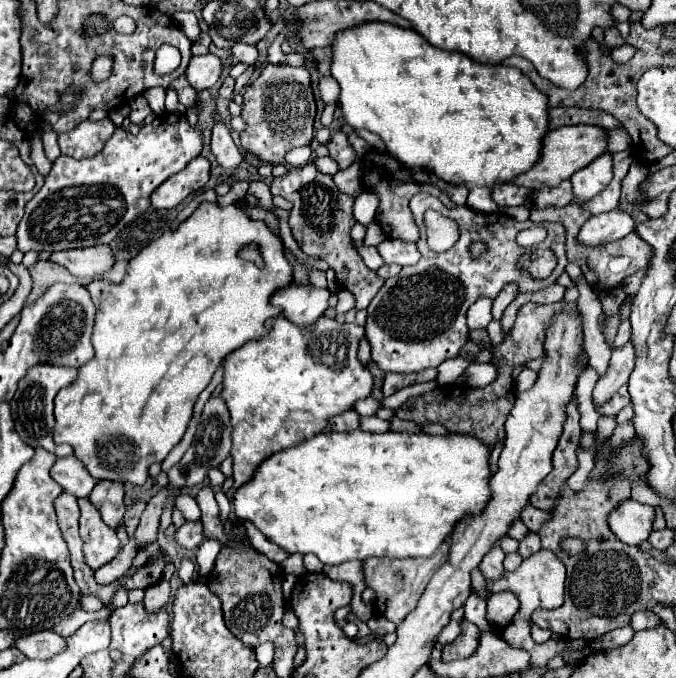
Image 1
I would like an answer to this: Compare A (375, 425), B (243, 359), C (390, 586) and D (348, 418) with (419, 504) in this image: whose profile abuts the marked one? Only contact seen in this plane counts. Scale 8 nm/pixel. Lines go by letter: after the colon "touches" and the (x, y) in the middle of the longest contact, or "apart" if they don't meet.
A: touches (373, 431)
B: touches (278, 452)
C: touches (406, 557)
D: touches (343, 430)

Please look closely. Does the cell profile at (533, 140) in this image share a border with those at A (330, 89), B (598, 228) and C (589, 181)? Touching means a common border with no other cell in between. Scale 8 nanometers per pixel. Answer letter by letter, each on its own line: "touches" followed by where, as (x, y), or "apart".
A: touches (339, 87)
B: apart
C: apart

